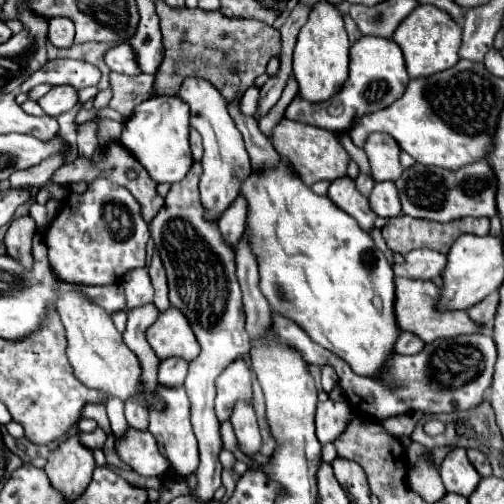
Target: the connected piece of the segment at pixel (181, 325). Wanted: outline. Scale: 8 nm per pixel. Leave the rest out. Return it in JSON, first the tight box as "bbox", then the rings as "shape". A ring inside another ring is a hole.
{"bbox":[147,307,199,361],"shape":[[[175,307],[159,313],[157,321],[147,329],[147,341],[159,359],[181,357],[185,361],[193,361],[199,355],[199,343],[191,325]]]}

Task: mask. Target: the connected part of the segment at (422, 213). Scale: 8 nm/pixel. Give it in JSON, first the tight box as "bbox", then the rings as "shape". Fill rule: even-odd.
{"bbox":[395,161,497,223],"shape":[[[475,161],[459,171],[443,171],[443,167],[423,167],[415,163],[395,181],[403,213],[415,219],[449,223],[461,217],[493,217],[497,215],[495,189],[497,181],[487,161]]]}

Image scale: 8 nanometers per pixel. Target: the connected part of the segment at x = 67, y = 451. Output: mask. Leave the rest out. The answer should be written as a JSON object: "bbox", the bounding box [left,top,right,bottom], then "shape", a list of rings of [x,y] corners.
{"bbox":[45,437,95,499],"shape":[[[77,437],[63,441],[47,459],[45,473],[51,485],[67,499],[77,499],[87,489],[95,469],[93,453]]]}

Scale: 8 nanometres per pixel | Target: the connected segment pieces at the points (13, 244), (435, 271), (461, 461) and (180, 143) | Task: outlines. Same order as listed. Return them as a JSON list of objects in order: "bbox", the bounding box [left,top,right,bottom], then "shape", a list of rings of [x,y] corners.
[{"bbox":[5,217,35,267],"shape":[[[21,217],[11,221],[5,235],[5,249],[9,257],[15,257],[23,267],[33,267],[31,239],[35,235],[35,221],[31,217]]]},{"bbox":[393,249,447,279],"shape":[[[415,249],[405,255],[405,261],[399,265],[393,265],[393,273],[397,277],[407,277],[407,279],[433,279],[437,277],[447,259],[445,255],[431,251],[431,249]]]},{"bbox":[439,449,481,497],"shape":[[[453,449],[451,453],[447,453],[439,471],[445,489],[451,493],[459,493],[463,497],[469,497],[475,491],[477,483],[481,481],[479,473],[469,463],[465,449]]]},{"bbox":[121,97,193,183],"shape":[[[155,97],[147,103],[139,103],[133,115],[123,123],[121,143],[133,153],[133,157],[147,169],[157,183],[177,183],[187,175],[193,165],[189,149],[189,107],[177,97]]]}]

